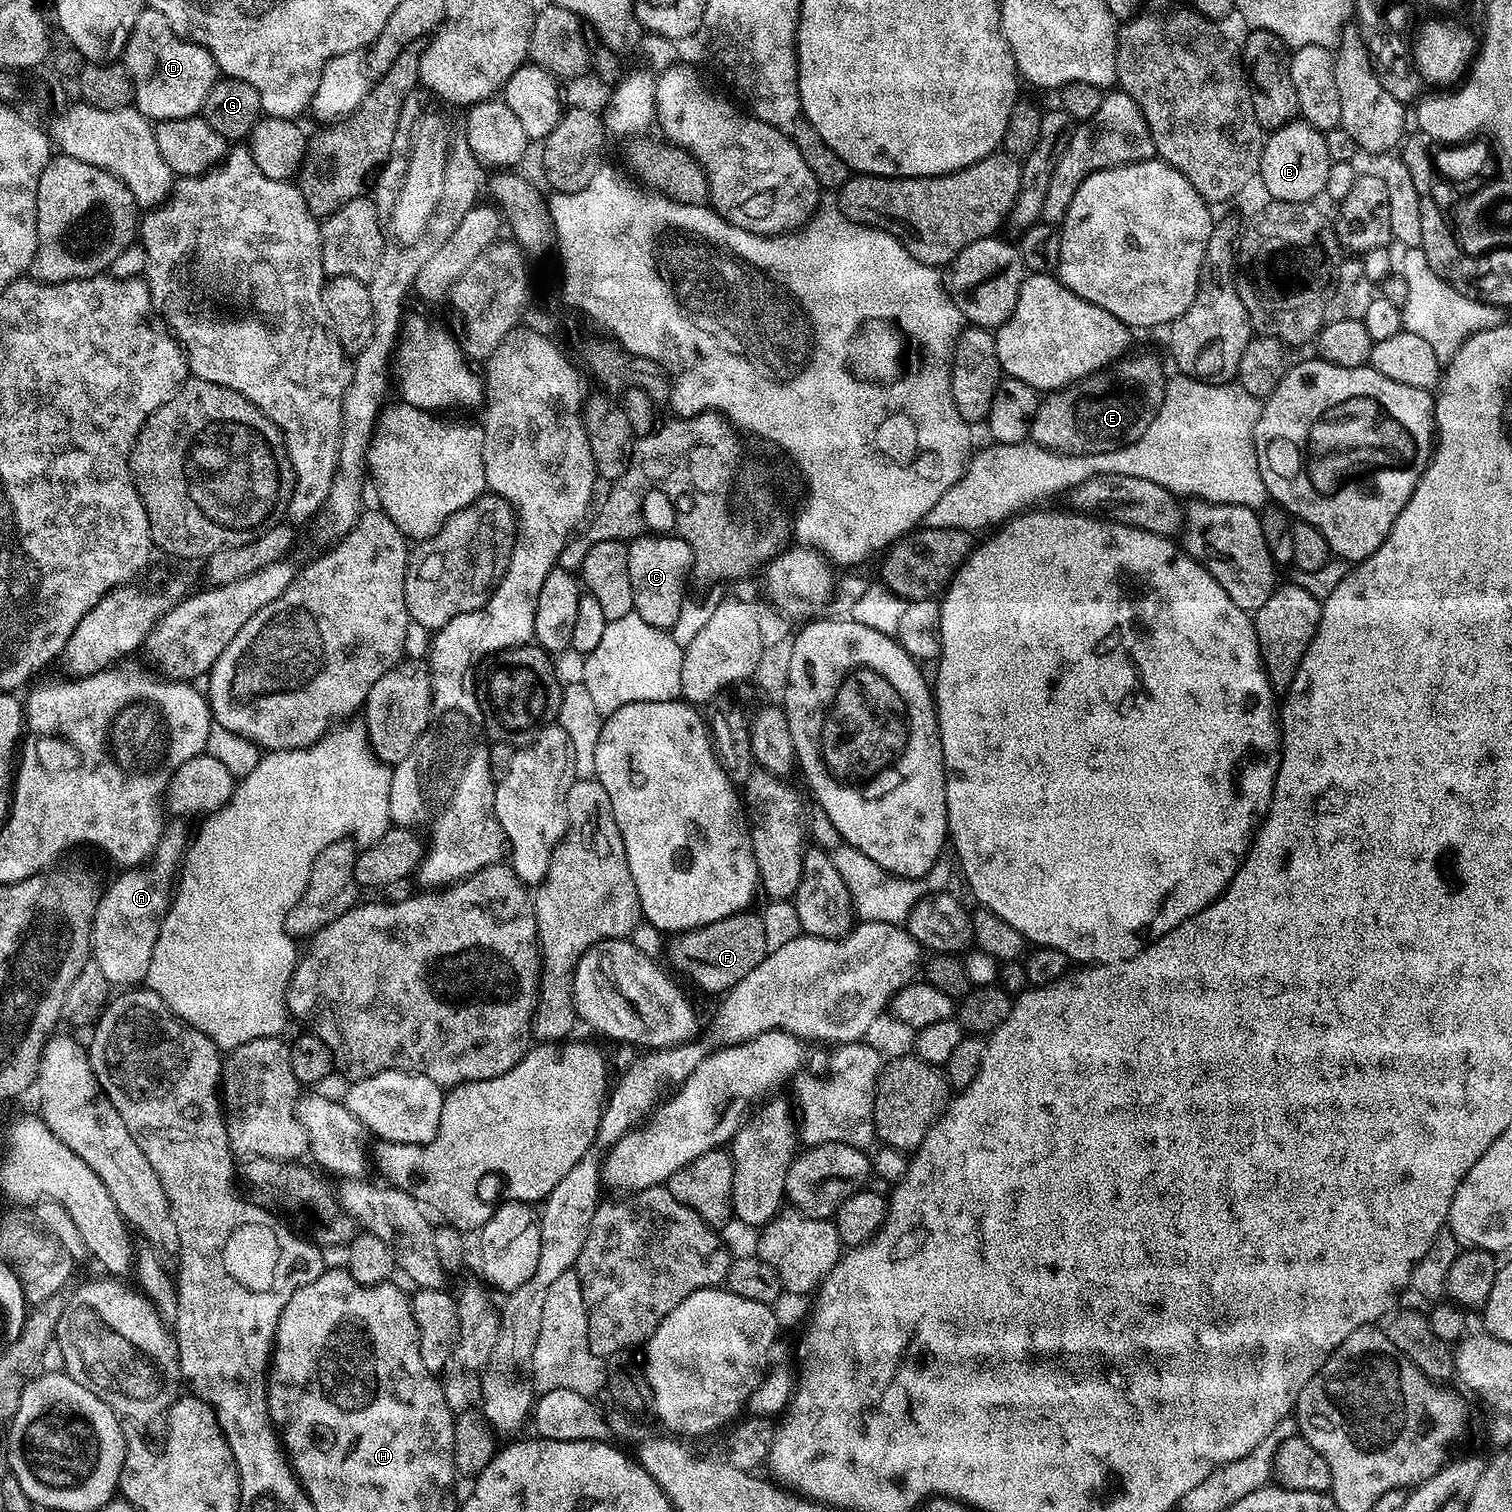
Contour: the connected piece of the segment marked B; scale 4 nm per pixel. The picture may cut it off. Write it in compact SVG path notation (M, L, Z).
M1297 118L1267 133L1258 180L1259 183L1264 183L1264 188L1272 200L1307 204L1315 201L1315 196L1324 196L1326 177L1330 175L1332 164L1325 133L1320 132L1312 124L1307 124L1302 118Z

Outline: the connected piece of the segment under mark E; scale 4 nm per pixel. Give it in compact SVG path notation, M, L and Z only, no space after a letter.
M1131 356L1115 361L1107 370L1083 376L1081 380L1069 384L1066 388L1047 393L1036 408L1036 417L1032 423L1031 443L1048 448L1051 452L1102 454L1113 452L1115 448L1142 438L1146 426L1154 422L1164 401L1166 375L1164 376L1164 368L1160 365L1158 357Z

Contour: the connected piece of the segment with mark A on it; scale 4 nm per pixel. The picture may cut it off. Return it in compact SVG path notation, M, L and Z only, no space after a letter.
M169 823L151 860L139 868L121 871L120 877L103 889L92 919L90 956L98 970L106 974L109 985L136 986L147 981L154 942L168 913L168 905L172 903L174 885L189 843L189 833L184 833L183 826Z

